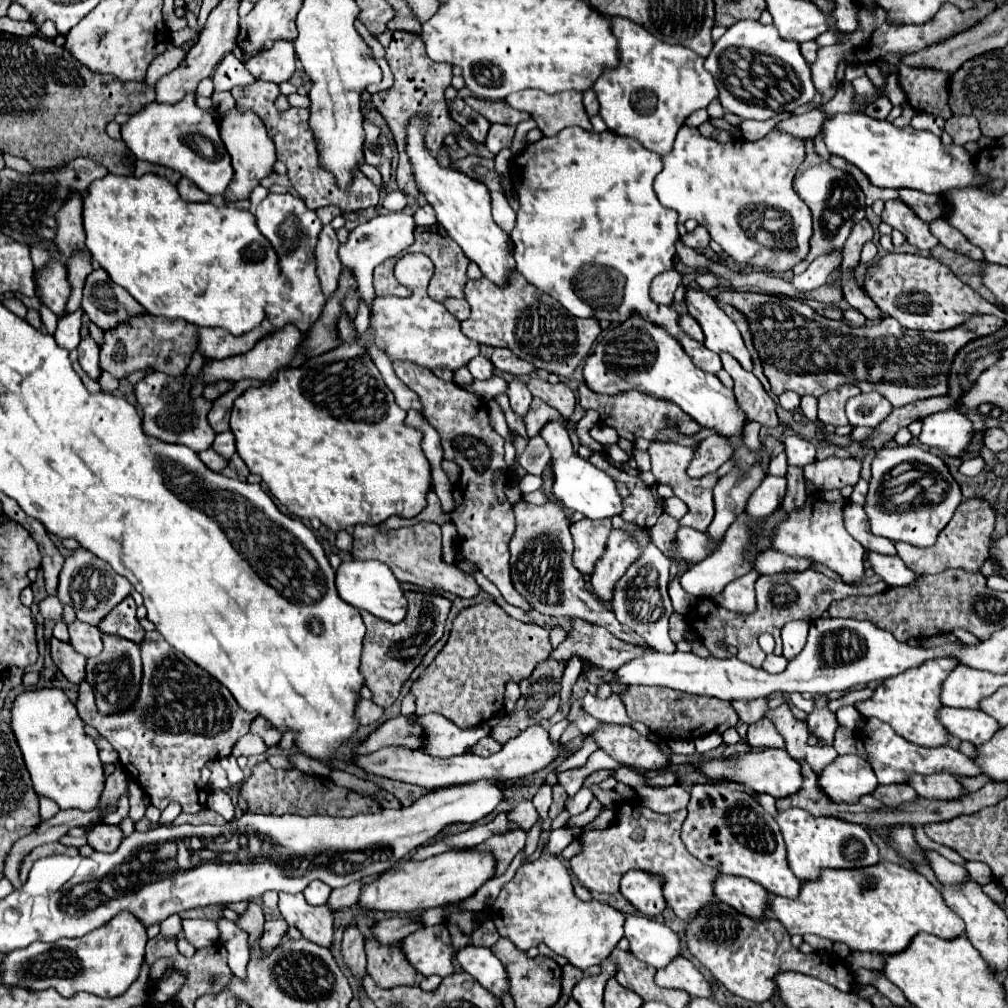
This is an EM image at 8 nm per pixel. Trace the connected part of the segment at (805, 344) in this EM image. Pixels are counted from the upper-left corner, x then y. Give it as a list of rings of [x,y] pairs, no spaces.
[[[722,291],[718,299],[730,303],[748,317],[754,347],[760,353],[774,395],[794,391],[800,397],[820,397],[838,385],[852,383],[864,393],[878,391],[894,407],[948,395],[948,377],[954,355],[970,341],[992,335],[1004,327],[1004,321],[992,315],[982,315],[970,319],[970,323],[964,323],[962,327],[936,333],[900,327],[892,317],[886,317],[872,327],[852,327],[818,315],[812,307],[800,303],[800,299],[740,291]]]

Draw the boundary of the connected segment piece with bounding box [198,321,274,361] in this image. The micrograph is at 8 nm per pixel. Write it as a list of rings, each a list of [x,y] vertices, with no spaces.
[[[264,321],[254,331],[248,331],[246,335],[230,335],[226,329],[198,329],[200,331],[200,353],[206,359],[228,359],[234,355],[242,355],[250,351],[262,337],[274,333],[274,327],[270,327],[268,321]]]

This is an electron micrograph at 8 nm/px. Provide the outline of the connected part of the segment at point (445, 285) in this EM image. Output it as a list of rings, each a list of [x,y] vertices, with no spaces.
[[[432,225],[432,227],[418,227],[416,229],[416,243],[412,247],[408,247],[404,253],[424,253],[432,259],[436,271],[434,277],[430,279],[428,285],[428,295],[438,301],[444,303],[448,297],[456,297],[456,299],[464,299],[464,287],[468,283],[468,263],[470,259],[464,255],[464,251],[458,247],[458,243],[454,239],[450,239],[450,235],[446,235],[446,231],[440,225]]]

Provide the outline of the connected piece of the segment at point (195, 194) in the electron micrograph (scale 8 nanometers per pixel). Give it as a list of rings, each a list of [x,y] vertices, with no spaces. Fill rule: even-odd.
[[[186,177],[180,179],[180,183],[178,183],[178,191],[180,191],[182,199],[192,201],[192,203],[206,203],[206,201],[210,201],[210,195],[204,193],[202,189],[198,189],[198,187],[196,187],[190,179],[186,179]]]

